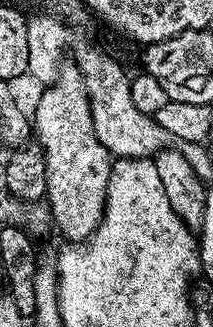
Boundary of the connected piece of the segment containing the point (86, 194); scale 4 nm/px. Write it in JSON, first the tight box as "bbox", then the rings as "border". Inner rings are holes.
{"bbox":[32,63,112,242],"border":[[[63,63],[54,83],[45,85],[41,92],[34,116],[32,112],[32,132],[46,159],[45,199],[53,225],[67,236],[66,240],[86,242],[105,214],[112,155],[96,138],[88,90],[75,63]]]}

